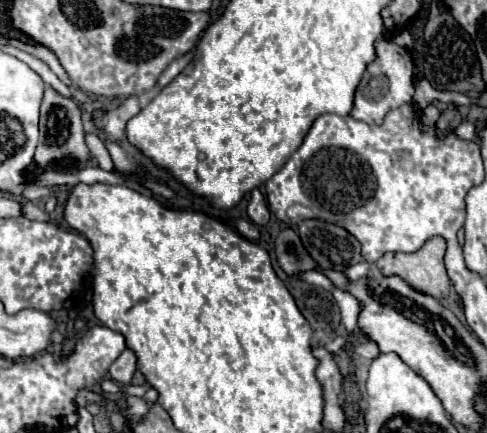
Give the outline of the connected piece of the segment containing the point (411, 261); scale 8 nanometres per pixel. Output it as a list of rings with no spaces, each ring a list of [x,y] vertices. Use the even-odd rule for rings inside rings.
[[[434,236],[418,252],[384,254],[376,264],[384,276],[398,274],[418,292],[442,300],[448,296],[452,286],[444,266],[444,254],[446,240],[442,236]]]

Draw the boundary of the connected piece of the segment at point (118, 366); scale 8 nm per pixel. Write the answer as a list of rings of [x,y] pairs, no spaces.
[[[128,348],[121,353],[109,368],[110,376],[114,378],[114,382],[120,382],[120,384],[130,384],[134,372],[136,372],[136,356]]]

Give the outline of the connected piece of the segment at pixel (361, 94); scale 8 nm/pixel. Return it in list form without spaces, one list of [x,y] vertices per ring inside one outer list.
[[[390,38],[376,40],[376,60],[372,60],[356,88],[354,108],[350,116],[368,124],[380,124],[388,110],[396,110],[414,98],[414,64],[406,48],[394,44]]]

